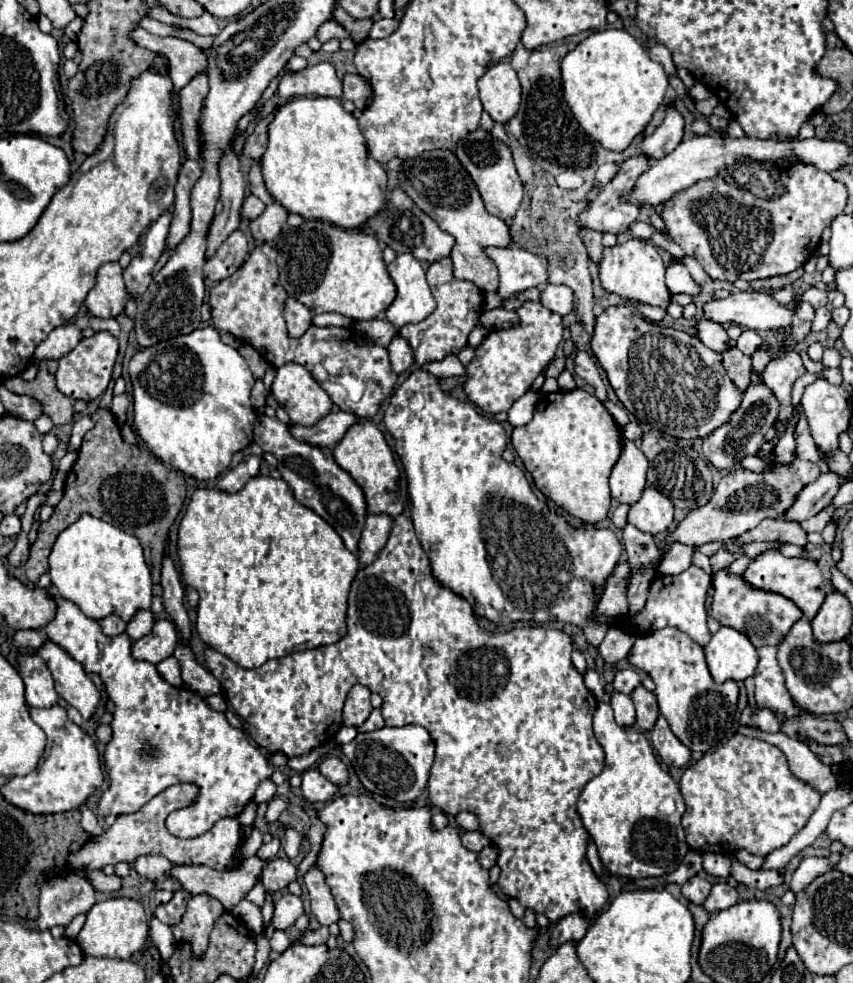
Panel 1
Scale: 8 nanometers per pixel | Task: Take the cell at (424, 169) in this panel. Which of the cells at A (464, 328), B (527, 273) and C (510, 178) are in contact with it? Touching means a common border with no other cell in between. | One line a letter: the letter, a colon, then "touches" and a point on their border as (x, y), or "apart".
A: touches (463, 278)
B: touches (494, 262)
C: touches (478, 189)

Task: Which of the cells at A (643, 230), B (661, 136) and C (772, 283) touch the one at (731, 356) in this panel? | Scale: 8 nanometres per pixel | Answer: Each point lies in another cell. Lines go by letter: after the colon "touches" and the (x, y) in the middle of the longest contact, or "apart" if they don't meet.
A: apart
B: apart
C: apart

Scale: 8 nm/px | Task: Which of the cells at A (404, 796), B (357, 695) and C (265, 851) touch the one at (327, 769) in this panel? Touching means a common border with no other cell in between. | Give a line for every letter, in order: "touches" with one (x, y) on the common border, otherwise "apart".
A: touches (322, 757)
B: apart
C: apart

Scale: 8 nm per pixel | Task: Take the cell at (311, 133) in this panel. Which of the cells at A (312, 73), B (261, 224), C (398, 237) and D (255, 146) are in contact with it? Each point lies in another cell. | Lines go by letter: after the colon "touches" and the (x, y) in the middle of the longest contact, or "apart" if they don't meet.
A: touches (311, 95)
B: touches (282, 206)
C: touches (377, 212)
D: touches (267, 134)

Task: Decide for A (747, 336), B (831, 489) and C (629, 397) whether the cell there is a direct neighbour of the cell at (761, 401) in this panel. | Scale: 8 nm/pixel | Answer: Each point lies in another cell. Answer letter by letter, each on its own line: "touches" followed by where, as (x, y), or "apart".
A: apart
B: apart
C: touches (730, 417)

